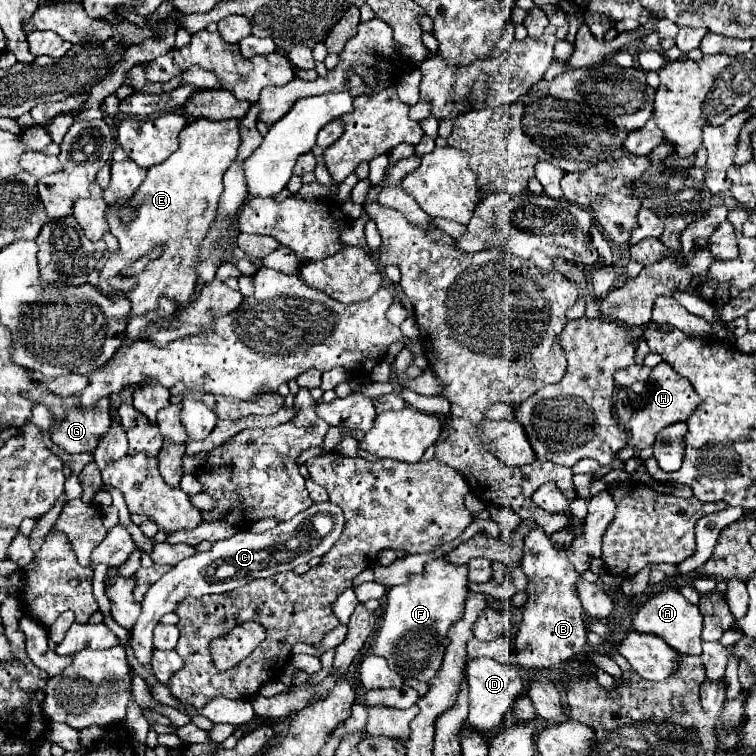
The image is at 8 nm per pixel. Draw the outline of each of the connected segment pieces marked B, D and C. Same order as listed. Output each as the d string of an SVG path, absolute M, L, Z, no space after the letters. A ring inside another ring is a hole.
M535 528L529 532L529 536L525 536L525 554L521 558L521 568L529 576L529 598L523 606L523 622L515 638L517 662L527 672L547 670L580 655L587 644L583 608L575 592L581 574L573 570L565 552L557 550L551 544L543 528Z
M481 656L481 658L473 658L467 662L465 676L467 676L467 684L469 684L469 718L467 720L469 720L471 728L475 728L477 732L487 732L487 730L497 728L501 724L505 712L513 704L513 700L523 690L523 678L521 678L519 670L509 664L501 664L497 660Z
M321 502L313 504L305 512L293 516L287 522L279 522L273 530L265 530L261 534L251 532L237 532L231 538L225 538L221 542L215 542L209 552L199 552L187 560L181 560L177 566L173 566L161 580L157 580L145 594L141 602L141 616L137 618L137 624L131 630L131 648L137 658L137 662L149 672L145 680L145 686L149 694L153 694L153 686L157 684L157 678L151 670L151 658L153 658L153 628L161 620L163 614L175 612L177 604L185 600L187 596L205 596L205 594L223 594L231 592L249 580L257 578L269 578L277 572L293 570L295 566L309 562L315 556L323 556L329 552L329 548L337 542L337 538L343 532L343 512L341 508L333 506L333 502Z

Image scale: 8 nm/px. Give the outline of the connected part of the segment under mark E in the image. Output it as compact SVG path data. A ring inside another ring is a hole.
M195 120L181 132L181 146L159 166L151 166L145 182L135 192L133 200L117 202L109 206L109 226L113 236L119 240L119 252L111 254L101 270L99 290L107 296L113 294L113 288L107 284L111 276L119 276L121 270L157 246L163 246L161 258L147 264L147 268L133 276L137 286L125 296L131 300L131 316L145 314L157 308L159 296L169 296L179 302L179 306L189 304L197 274L193 268L199 258L199 244L209 232L211 222L217 214L217 202L223 192L223 174L237 158L237 148L241 144L239 120Z

